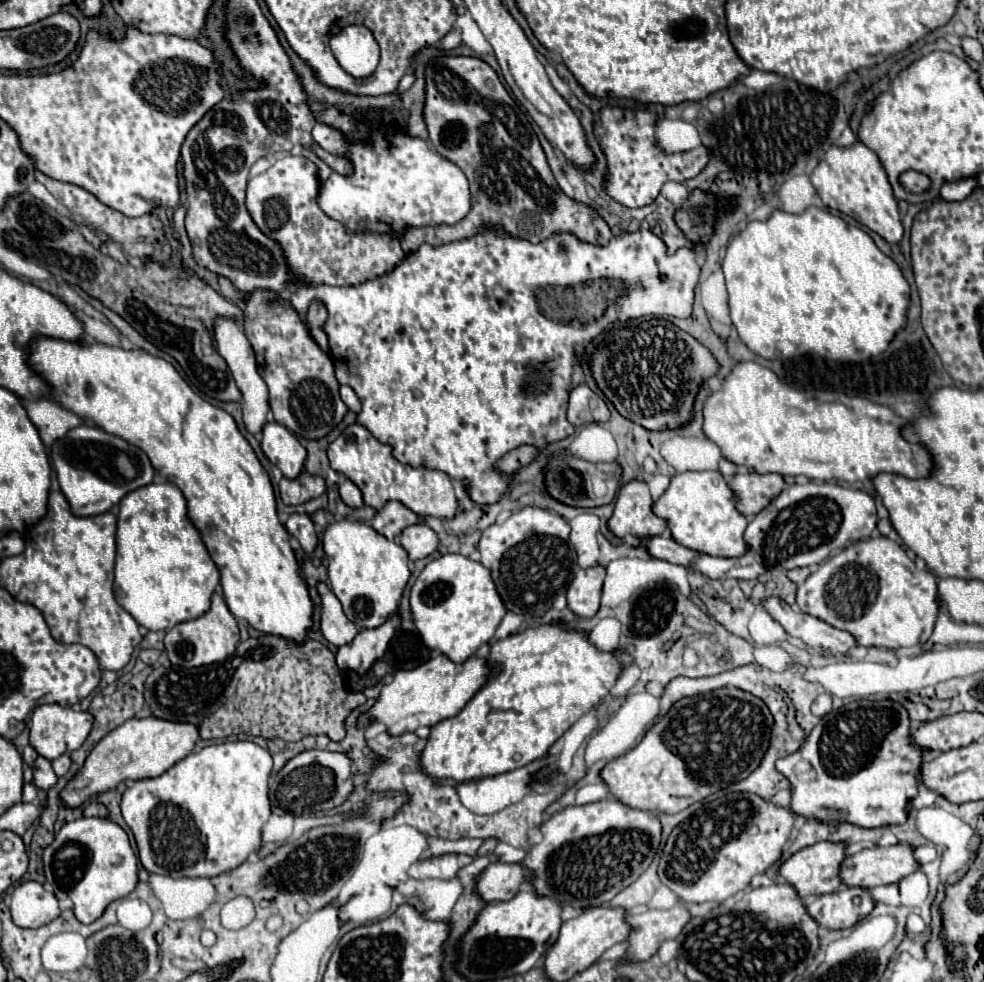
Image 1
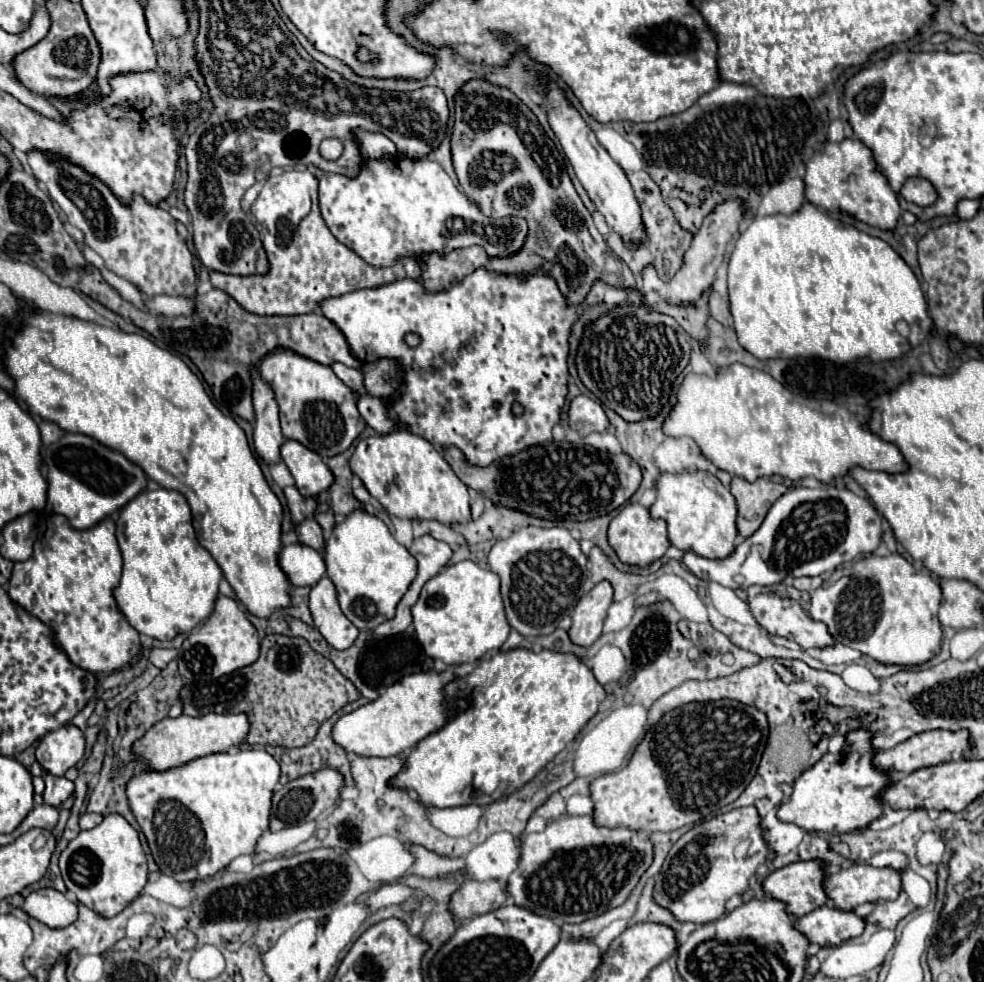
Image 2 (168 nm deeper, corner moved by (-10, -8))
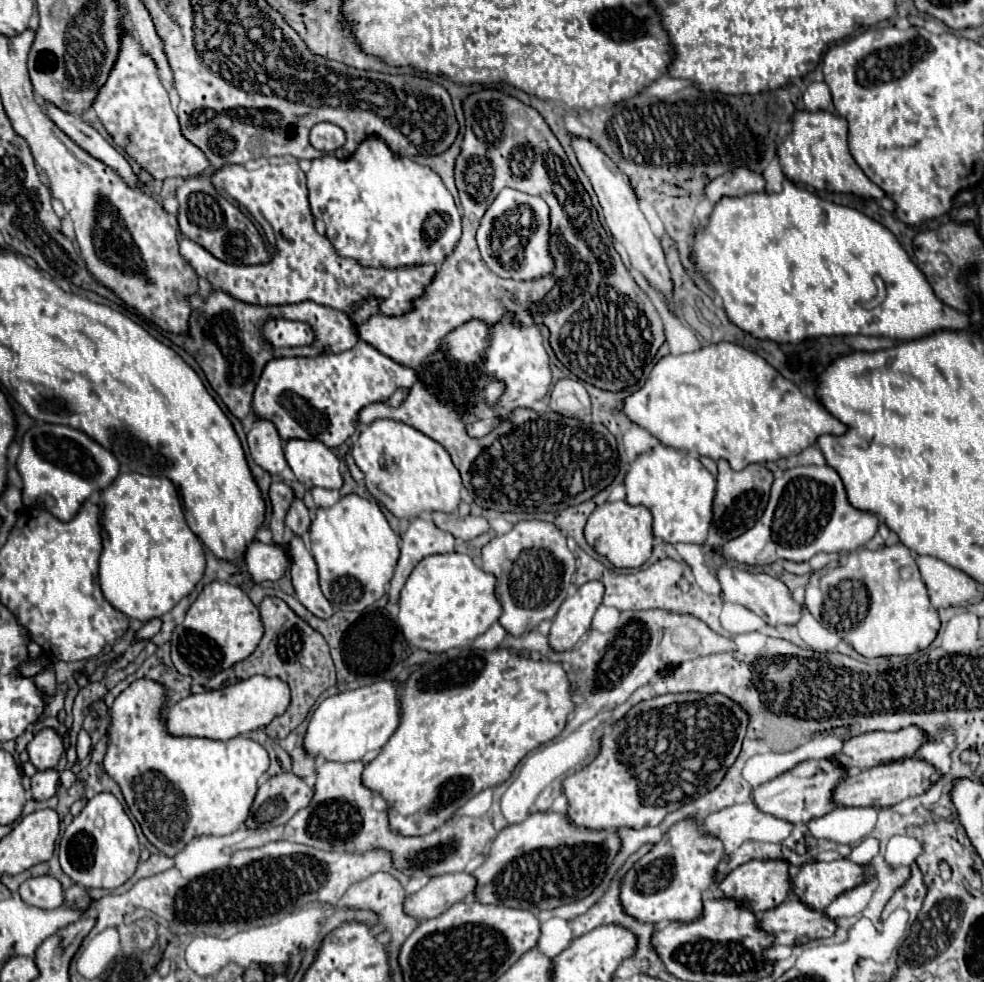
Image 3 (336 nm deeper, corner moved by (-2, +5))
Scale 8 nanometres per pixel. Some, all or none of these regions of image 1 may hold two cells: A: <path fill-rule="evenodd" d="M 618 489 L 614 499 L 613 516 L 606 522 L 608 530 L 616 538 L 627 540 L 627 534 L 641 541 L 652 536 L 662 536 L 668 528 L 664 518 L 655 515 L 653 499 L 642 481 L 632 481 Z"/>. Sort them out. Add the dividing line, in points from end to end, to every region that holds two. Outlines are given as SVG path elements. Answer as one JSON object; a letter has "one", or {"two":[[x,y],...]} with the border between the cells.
{"A":"one"}

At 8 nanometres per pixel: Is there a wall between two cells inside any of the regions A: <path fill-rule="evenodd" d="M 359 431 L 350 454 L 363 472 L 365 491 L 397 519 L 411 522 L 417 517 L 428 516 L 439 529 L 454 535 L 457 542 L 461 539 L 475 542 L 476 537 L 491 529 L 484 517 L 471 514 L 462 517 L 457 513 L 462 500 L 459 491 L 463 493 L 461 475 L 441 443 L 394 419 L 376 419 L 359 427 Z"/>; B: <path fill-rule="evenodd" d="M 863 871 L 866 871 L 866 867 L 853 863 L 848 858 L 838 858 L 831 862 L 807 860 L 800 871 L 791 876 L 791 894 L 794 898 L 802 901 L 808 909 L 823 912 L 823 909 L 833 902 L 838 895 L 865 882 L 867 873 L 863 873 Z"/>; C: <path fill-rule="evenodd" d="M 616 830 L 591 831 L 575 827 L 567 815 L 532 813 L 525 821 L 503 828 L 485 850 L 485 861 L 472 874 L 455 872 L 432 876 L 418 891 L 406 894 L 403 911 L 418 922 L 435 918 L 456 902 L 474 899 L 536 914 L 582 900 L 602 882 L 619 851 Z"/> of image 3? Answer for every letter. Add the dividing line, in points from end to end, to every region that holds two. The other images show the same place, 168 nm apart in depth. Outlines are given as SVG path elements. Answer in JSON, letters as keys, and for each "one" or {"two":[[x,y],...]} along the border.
{"A":{"two":[[456,513],[433,511],[428,516]]},"B":"one","C":{"two":[[472,873],[475,879],[472,892],[473,898]]}}

